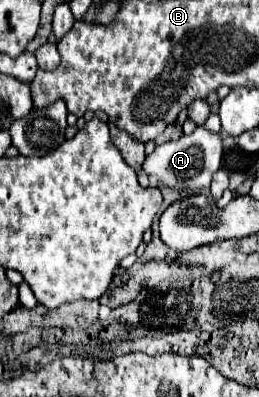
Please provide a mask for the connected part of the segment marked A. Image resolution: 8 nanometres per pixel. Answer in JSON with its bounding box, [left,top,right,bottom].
[143,126,223,188]

